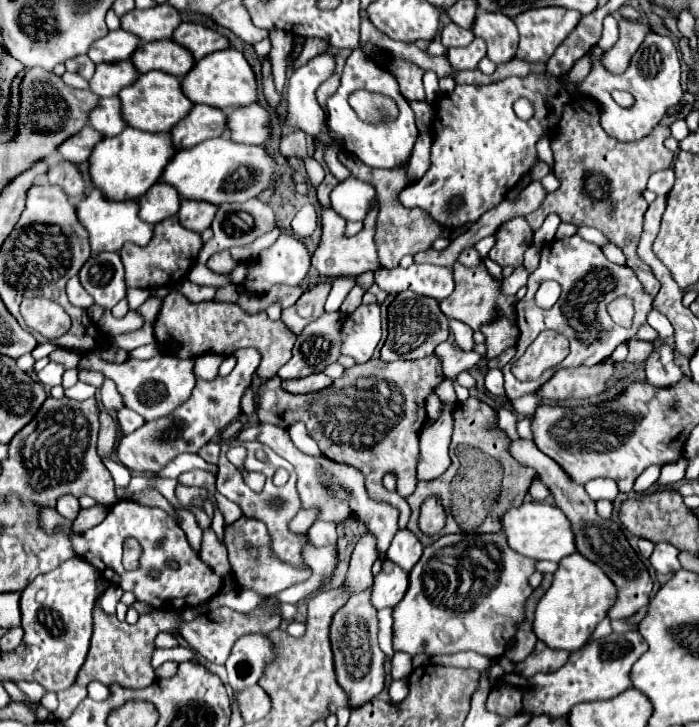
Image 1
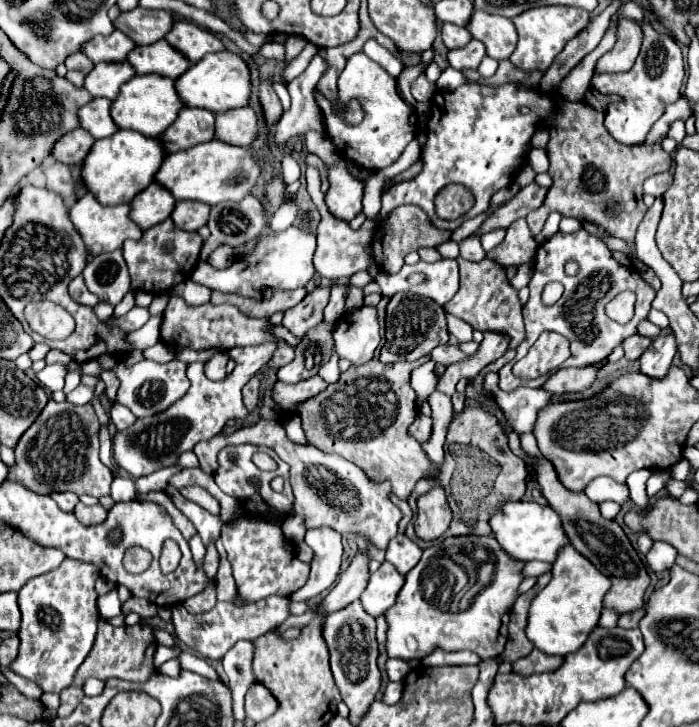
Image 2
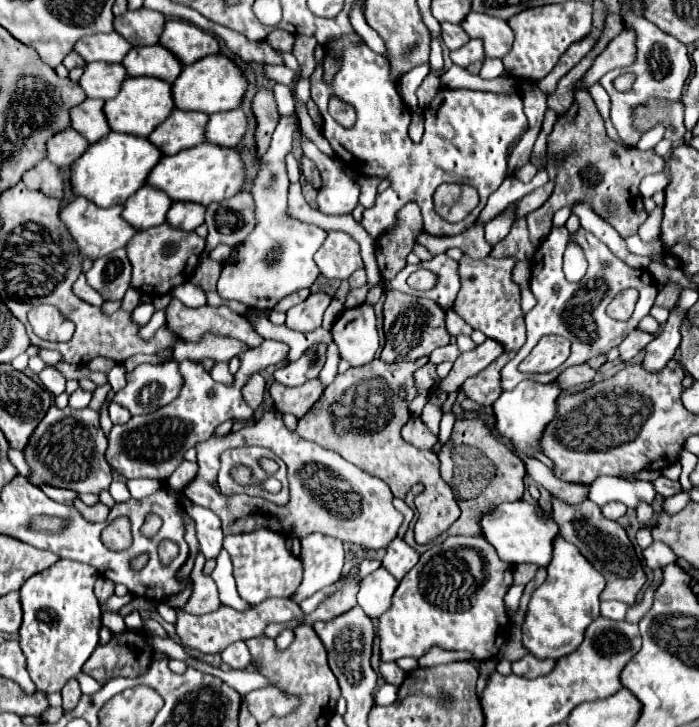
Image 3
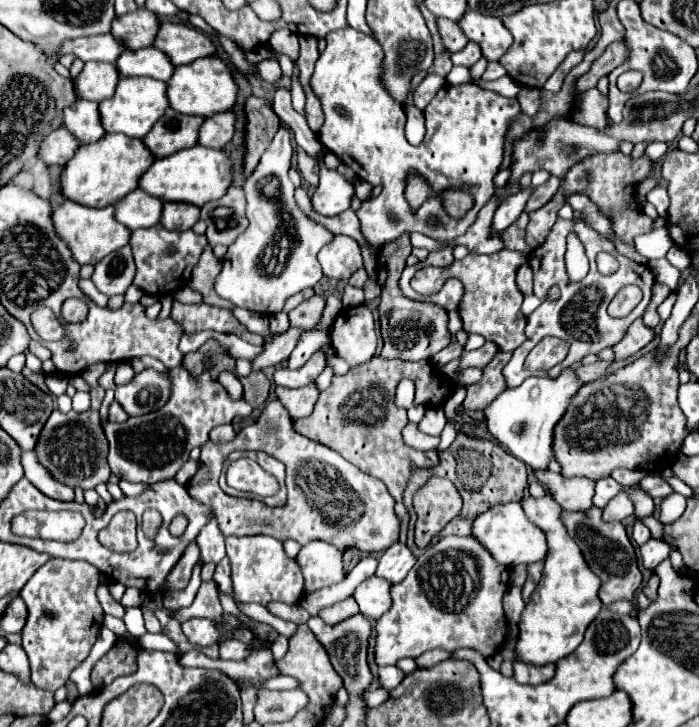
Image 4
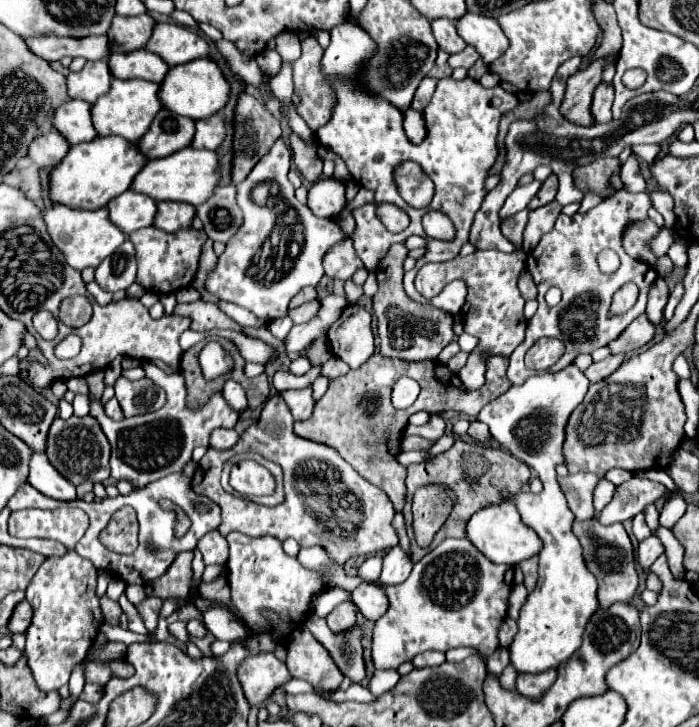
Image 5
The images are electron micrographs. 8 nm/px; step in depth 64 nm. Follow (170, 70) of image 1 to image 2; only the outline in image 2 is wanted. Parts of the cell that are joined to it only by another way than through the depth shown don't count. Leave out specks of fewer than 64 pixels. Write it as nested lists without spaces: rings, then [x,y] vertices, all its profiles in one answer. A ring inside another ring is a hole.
[[[166,40],[148,46],[136,46],[128,54],[128,62],[136,74],[160,74],[172,80],[184,74],[190,66],[188,60],[184,60],[184,56],[180,56],[180,52],[176,52]]]

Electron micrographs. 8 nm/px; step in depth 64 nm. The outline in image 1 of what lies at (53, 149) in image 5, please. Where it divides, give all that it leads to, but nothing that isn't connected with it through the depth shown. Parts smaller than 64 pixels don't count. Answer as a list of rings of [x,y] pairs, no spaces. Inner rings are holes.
[[[84,126],[78,134],[70,136],[68,140],[64,140],[60,144],[58,152],[62,154],[64,160],[74,162],[74,164],[80,164],[80,162],[88,160],[90,152],[92,152],[92,148],[94,148],[94,144],[98,140],[102,140],[102,136],[96,130],[92,130],[90,126]]]

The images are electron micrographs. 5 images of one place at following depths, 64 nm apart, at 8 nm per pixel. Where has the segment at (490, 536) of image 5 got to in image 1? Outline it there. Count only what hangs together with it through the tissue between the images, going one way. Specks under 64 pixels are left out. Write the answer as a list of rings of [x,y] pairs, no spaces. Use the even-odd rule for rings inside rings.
[[[524,502],[522,506],[510,508],[502,516],[500,524],[502,524],[502,532],[506,534],[508,546],[522,556],[528,556],[534,560],[558,562],[564,556],[576,552],[574,534],[572,534],[568,518],[562,512],[558,512],[556,506],[548,502]]]

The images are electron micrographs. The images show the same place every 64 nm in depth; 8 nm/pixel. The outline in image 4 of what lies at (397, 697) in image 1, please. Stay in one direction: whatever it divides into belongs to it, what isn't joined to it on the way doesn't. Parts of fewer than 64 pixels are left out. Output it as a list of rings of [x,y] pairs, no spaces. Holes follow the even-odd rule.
[[[366,690],[364,692],[364,702],[368,704],[368,706],[378,706],[378,704],[382,704],[384,700],[388,700],[388,692],[386,690]]]

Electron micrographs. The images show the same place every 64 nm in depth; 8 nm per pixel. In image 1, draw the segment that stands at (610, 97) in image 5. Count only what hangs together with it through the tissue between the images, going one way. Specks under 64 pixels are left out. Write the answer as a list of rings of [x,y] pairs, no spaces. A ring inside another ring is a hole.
[[[568,104],[558,122],[556,136],[552,138],[552,172],[560,180],[560,188],[550,192],[542,206],[526,216],[530,228],[538,230],[544,218],[554,212],[564,222],[572,222],[576,226],[594,226],[602,230],[610,238],[610,242],[622,248],[622,252],[626,254],[626,266],[636,272],[636,276],[644,284],[644,290],[656,296],[660,290],[660,282],[654,278],[652,270],[636,256],[636,240],[640,238],[642,218],[648,208],[642,196],[642,192],[646,190],[646,182],[654,172],[670,168],[674,160],[674,154],[664,146],[664,140],[668,136],[668,128],[656,126],[644,140],[624,144],[608,136],[600,128],[598,114],[586,112],[580,104]]]

